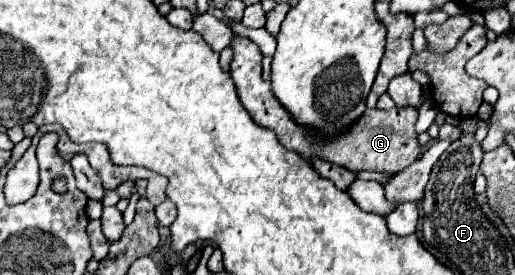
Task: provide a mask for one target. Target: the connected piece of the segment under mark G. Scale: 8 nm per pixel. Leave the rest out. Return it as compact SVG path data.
M232 36L230 48L234 52L232 64L230 64L230 76L236 84L238 98L242 106L248 110L252 120L258 126L264 126L268 130L274 130L280 144L288 150L300 152L302 158L322 158L326 162L344 166L352 172L370 170L370 172L388 172L398 174L410 164L414 164L420 156L420 142L418 132L414 128L418 120L418 108L392 108L392 110L378 110L378 108L366 108L366 112L350 124L344 132L338 136L322 136L316 128L308 128L298 124L290 112L278 102L278 98L272 92L272 86L268 80L262 78L262 52L260 48L250 40L242 36Z

